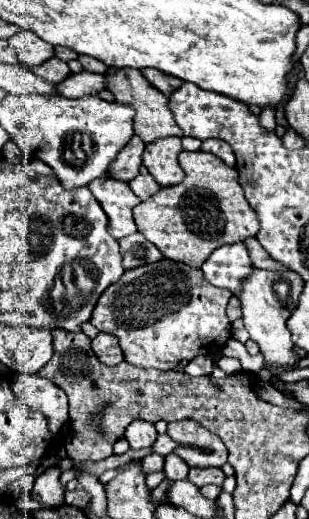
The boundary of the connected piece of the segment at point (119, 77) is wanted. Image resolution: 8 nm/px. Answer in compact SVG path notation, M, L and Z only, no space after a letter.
M109 69L107 77L109 77L107 89L115 95L115 101L123 103L123 105L131 105L137 111L135 135L139 135L143 139L143 143L153 143L155 139L163 139L163 137L183 137L183 131L177 127L173 113L169 109L169 99L165 95L161 95L161 91L157 91L151 83L147 83L147 79L141 75L141 71Z

